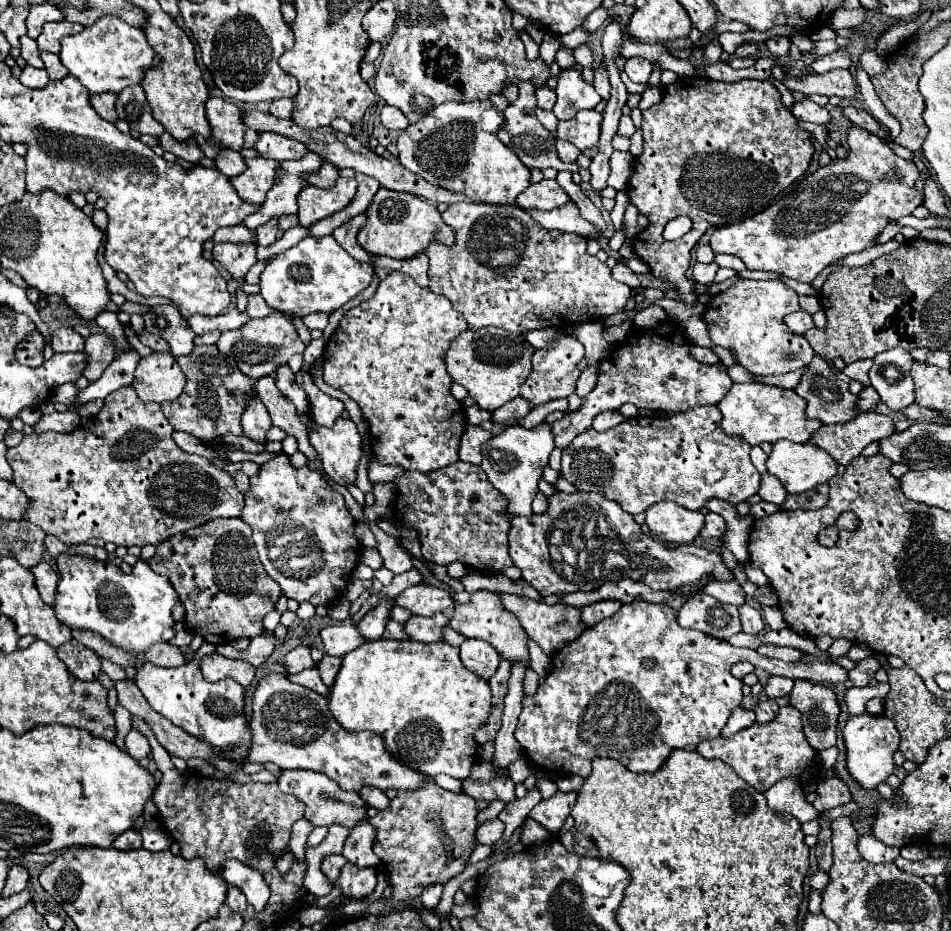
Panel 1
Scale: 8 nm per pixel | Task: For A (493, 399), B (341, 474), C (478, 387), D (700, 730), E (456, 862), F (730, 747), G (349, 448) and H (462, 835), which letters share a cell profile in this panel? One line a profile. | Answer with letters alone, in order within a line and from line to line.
A C
B G
D
E H
F

